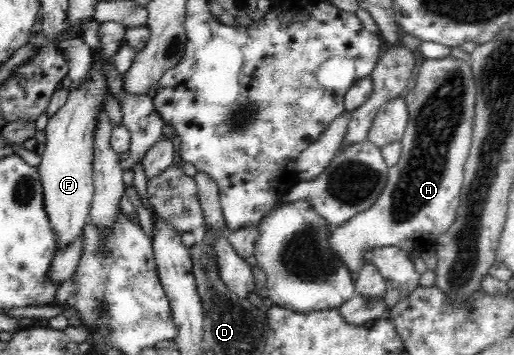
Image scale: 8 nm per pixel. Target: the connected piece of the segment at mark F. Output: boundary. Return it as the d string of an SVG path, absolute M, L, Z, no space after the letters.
M99 62L92 64L88 83L72 87L67 102L51 117L44 132L45 151L41 154L38 174L42 183L43 207L47 211L51 231L55 232L56 252L65 250L69 243L81 236L84 224L89 221L89 211L94 196L93 183L93 134L101 106L108 95L105 74Z

